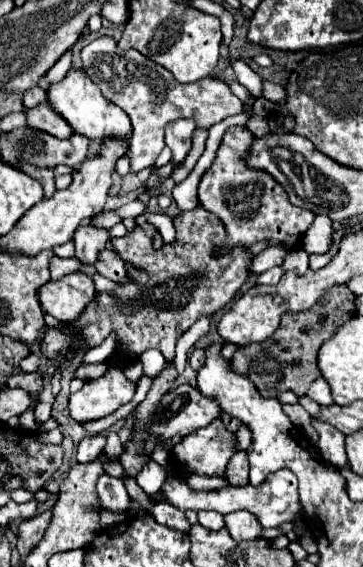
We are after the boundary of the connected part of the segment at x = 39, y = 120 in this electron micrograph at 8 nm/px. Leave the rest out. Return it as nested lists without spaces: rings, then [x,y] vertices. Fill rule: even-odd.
[[[42,102],[36,108],[26,110],[26,116],[28,116],[28,126],[44,130],[56,138],[70,138],[74,134],[70,124],[64,124],[62,118],[58,118],[58,112],[54,112],[54,108],[50,108],[48,102]]]

